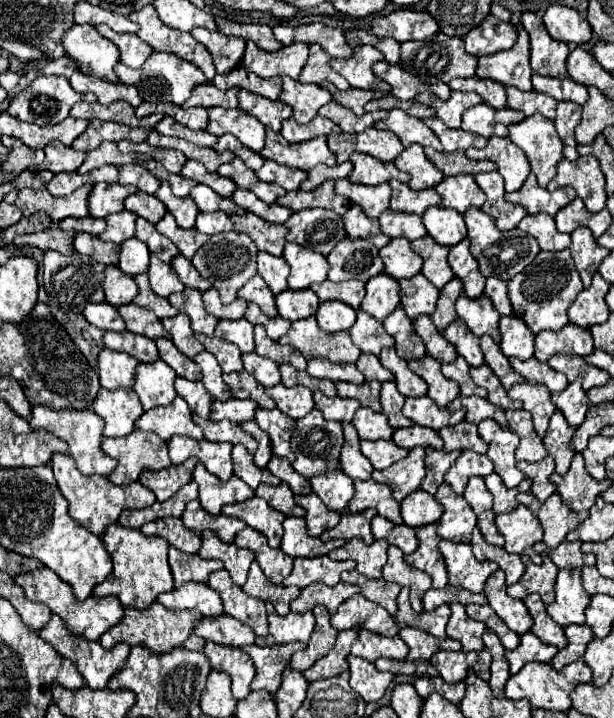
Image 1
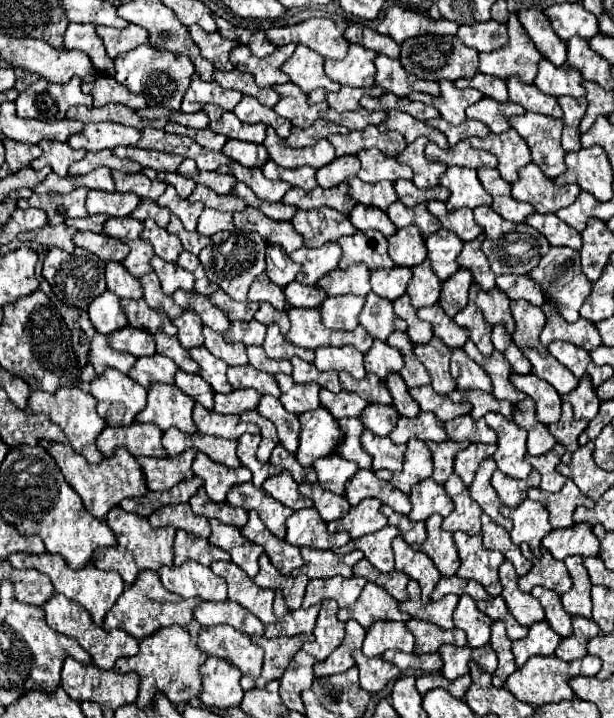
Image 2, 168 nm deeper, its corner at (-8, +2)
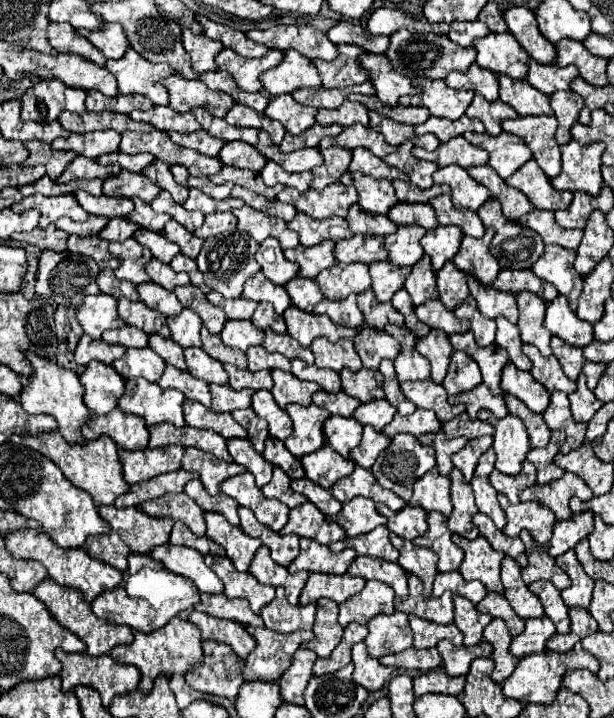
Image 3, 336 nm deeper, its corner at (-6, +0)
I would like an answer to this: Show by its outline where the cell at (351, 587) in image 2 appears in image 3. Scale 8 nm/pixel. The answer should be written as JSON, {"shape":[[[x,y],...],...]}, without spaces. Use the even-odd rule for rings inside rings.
{"shape":[[[309,573],[309,579],[301,591],[299,603],[309,605],[319,601],[321,597],[333,599],[335,603],[347,601],[353,593],[359,593],[365,587],[363,577],[345,575],[327,575],[327,573]]]}

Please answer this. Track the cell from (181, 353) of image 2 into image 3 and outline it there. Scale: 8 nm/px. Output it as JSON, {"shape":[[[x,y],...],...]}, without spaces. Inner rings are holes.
{"shape":[[[149,335],[149,347],[169,365],[177,369],[185,369],[185,359],[183,359],[183,349],[173,343],[173,339],[165,339],[161,335]]]}

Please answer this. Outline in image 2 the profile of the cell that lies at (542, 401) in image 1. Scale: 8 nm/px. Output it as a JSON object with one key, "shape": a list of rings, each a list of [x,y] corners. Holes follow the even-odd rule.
{"shape":[[[513,373],[511,375],[511,383],[527,393],[535,405],[537,405],[537,419],[545,425],[551,425],[555,421],[559,421],[559,415],[561,415],[561,397],[559,393],[555,393],[553,385],[549,385],[547,381],[535,377],[533,373],[529,375],[517,375]]]}

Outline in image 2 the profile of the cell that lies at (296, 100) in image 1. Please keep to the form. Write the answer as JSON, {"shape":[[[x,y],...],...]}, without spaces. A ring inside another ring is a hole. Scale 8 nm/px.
{"shape":[[[283,83],[275,85],[275,91],[281,95],[279,103],[273,107],[277,115],[287,117],[295,127],[309,127],[317,117],[319,111],[327,109],[327,101],[321,103],[309,103],[307,93],[303,93],[295,83]]]}

